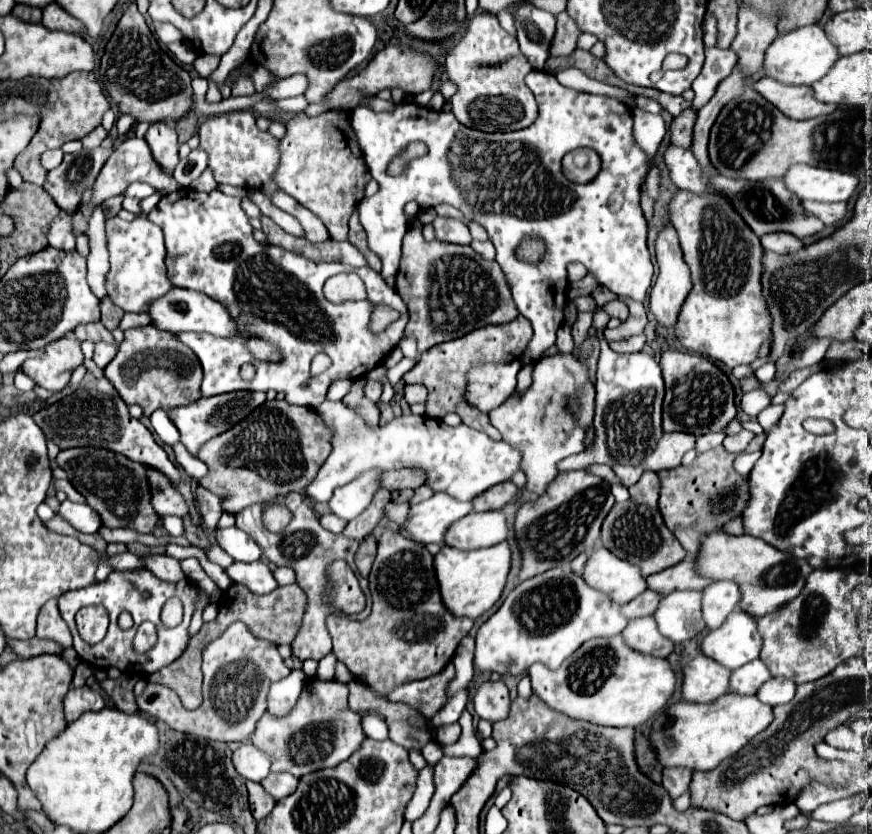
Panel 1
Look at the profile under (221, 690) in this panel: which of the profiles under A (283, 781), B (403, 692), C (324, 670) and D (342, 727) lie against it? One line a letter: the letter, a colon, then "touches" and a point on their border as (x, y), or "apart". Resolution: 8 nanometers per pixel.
A: apart
B: apart
C: apart
D: touches (255, 726)

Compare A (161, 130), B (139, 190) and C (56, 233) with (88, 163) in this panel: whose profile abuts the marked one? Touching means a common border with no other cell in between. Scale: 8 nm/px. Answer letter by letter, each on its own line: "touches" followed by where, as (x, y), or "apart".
A: apart
B: apart
C: touches (65, 212)

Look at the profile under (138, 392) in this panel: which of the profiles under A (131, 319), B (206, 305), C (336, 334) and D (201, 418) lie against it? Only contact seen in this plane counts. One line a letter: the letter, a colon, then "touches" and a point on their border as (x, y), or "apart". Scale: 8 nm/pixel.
A: touches (136, 326)
B: touches (161, 330)
C: touches (196, 358)
D: touches (184, 405)

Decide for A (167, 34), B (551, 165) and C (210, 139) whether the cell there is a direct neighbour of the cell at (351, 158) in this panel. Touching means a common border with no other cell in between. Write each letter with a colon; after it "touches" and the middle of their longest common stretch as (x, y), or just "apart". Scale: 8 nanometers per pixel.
A: apart
B: touches (359, 145)
C: touches (277, 166)

